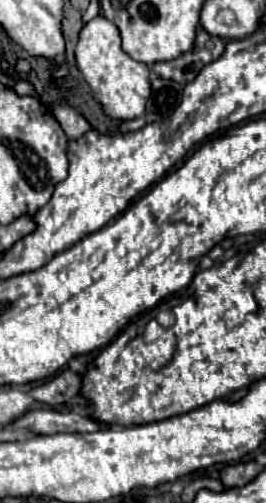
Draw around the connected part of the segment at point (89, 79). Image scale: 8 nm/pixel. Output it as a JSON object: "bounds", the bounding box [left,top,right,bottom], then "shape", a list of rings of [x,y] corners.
{"bounds":[76,16,150,120],"shape":[[[96,16],[88,24],[84,24],[80,32],[76,46],[76,64],[106,116],[114,120],[134,120],[144,116],[144,106],[150,96],[150,70],[146,64],[132,60],[118,48],[122,48],[118,28],[104,16]]]}

